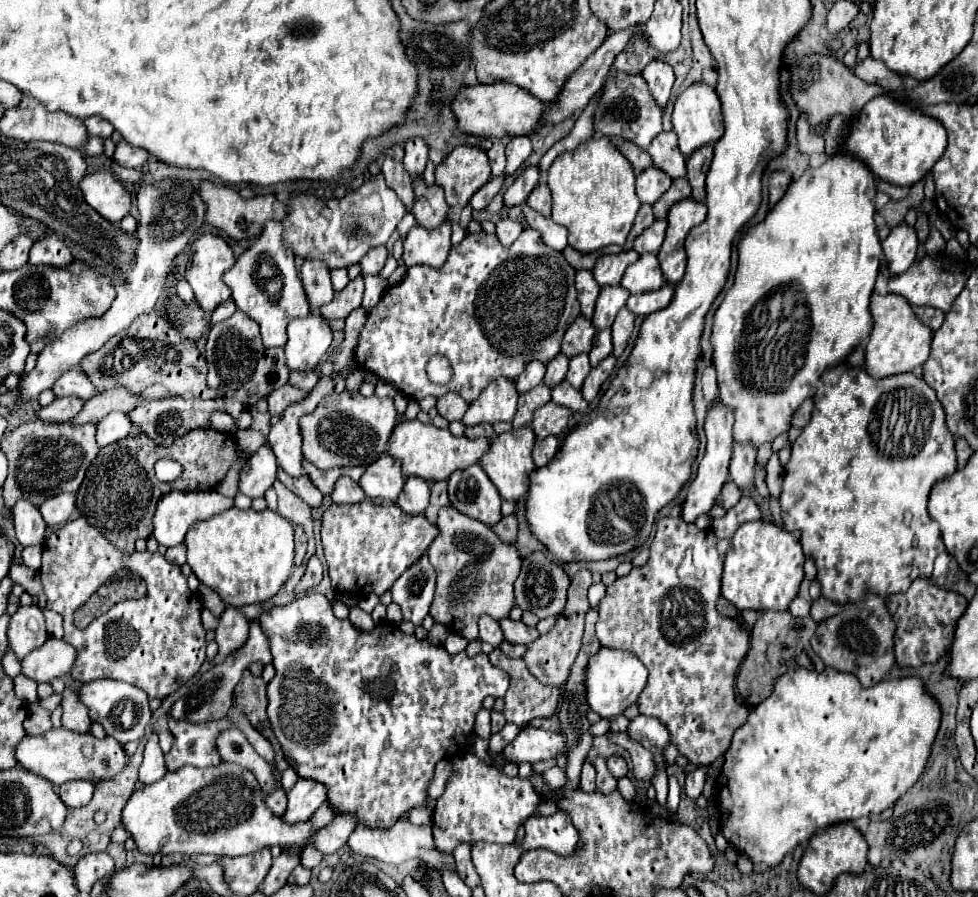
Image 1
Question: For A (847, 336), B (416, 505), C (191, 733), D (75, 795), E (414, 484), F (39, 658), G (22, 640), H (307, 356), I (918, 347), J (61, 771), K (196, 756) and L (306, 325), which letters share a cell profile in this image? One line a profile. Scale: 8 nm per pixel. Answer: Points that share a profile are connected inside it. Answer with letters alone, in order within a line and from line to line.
A
B E
C K
D
F
G
H L
I
J

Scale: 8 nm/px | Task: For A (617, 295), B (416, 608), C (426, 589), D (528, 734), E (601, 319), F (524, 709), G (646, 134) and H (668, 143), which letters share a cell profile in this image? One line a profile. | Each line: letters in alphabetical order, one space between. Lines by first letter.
A E
B C
D
F
G
H

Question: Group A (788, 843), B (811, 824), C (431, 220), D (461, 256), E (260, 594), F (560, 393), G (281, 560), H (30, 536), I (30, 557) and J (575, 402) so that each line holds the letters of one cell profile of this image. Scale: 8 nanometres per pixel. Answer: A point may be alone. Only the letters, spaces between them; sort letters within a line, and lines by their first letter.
A B
C
D
E G
F J
H
I

